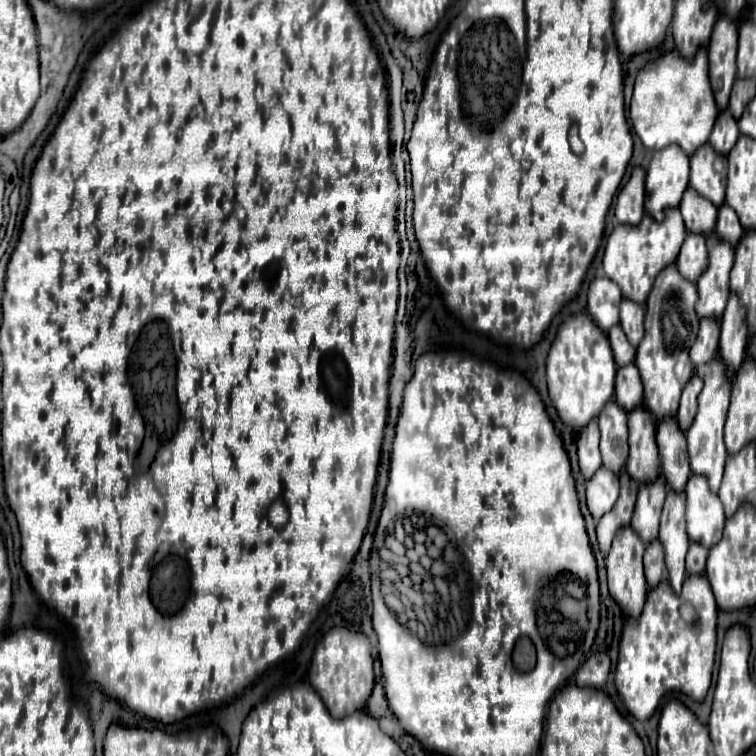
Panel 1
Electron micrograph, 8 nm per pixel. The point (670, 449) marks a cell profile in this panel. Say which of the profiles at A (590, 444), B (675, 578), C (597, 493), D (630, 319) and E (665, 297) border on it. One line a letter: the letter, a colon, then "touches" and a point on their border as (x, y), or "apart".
A: apart
B: touches (675, 490)
C: apart
D: apart
E: touches (666, 416)

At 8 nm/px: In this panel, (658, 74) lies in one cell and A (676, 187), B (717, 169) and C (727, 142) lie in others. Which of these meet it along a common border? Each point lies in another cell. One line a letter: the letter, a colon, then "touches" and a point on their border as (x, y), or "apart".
A: touches (669, 146)
B: touches (698, 148)
C: touches (713, 126)

